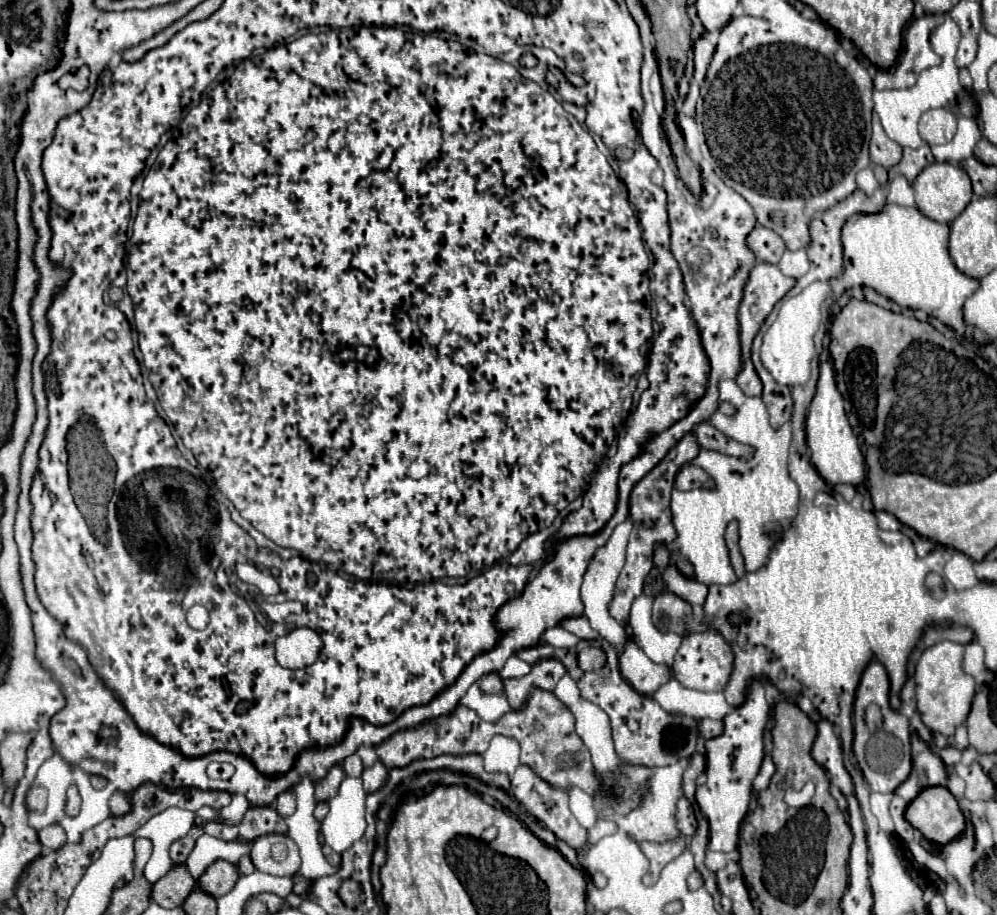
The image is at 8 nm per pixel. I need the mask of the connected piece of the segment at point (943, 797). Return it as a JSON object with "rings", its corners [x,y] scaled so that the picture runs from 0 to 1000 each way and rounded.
{"rings":[[[944,859],[926,863],[908,887],[914,898],[932,920],[952,922],[968,909],[968,894],[960,881],[958,870]]]}

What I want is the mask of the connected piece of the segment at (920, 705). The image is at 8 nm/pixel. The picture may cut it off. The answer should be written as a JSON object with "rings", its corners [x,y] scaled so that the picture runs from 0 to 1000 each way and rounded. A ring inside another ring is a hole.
{"rings":[[[946,699],[930,708],[918,730],[920,776],[934,800],[946,802],[950,807],[954,807],[958,802],[958,796],[968,789],[978,761],[978,743],[966,732],[966,713],[968,706]]]}

